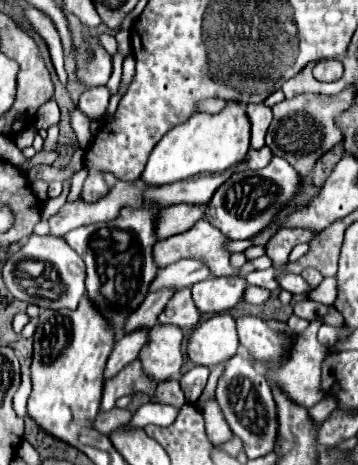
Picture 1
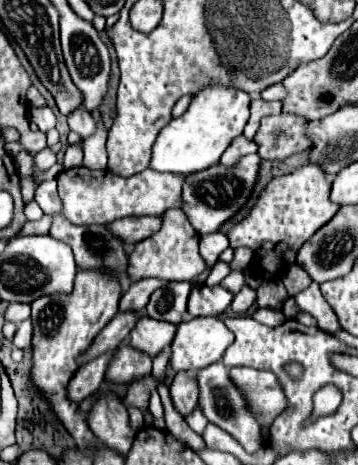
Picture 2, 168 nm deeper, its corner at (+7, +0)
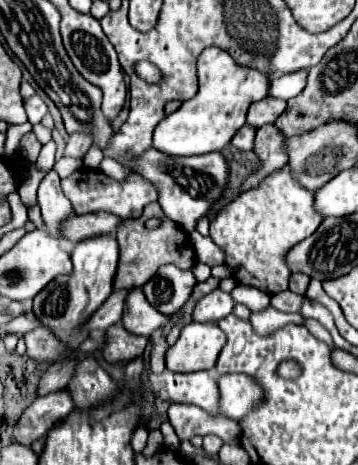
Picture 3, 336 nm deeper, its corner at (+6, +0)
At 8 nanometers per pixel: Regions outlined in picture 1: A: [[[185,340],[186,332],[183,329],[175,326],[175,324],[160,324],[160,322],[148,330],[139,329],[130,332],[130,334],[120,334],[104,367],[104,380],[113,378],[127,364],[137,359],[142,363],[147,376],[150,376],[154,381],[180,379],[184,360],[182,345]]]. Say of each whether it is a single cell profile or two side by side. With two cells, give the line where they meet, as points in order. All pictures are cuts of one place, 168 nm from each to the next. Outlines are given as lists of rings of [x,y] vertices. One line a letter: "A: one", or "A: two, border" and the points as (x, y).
A: two, border (148, 330), (146, 333), (147, 338), (139, 350), (138, 358)

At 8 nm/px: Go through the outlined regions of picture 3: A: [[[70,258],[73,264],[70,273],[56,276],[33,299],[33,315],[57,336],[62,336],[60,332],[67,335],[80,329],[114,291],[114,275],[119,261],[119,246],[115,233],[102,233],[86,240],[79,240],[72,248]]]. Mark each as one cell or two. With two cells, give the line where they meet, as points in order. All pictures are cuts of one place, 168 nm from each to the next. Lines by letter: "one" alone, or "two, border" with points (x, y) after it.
A: one

